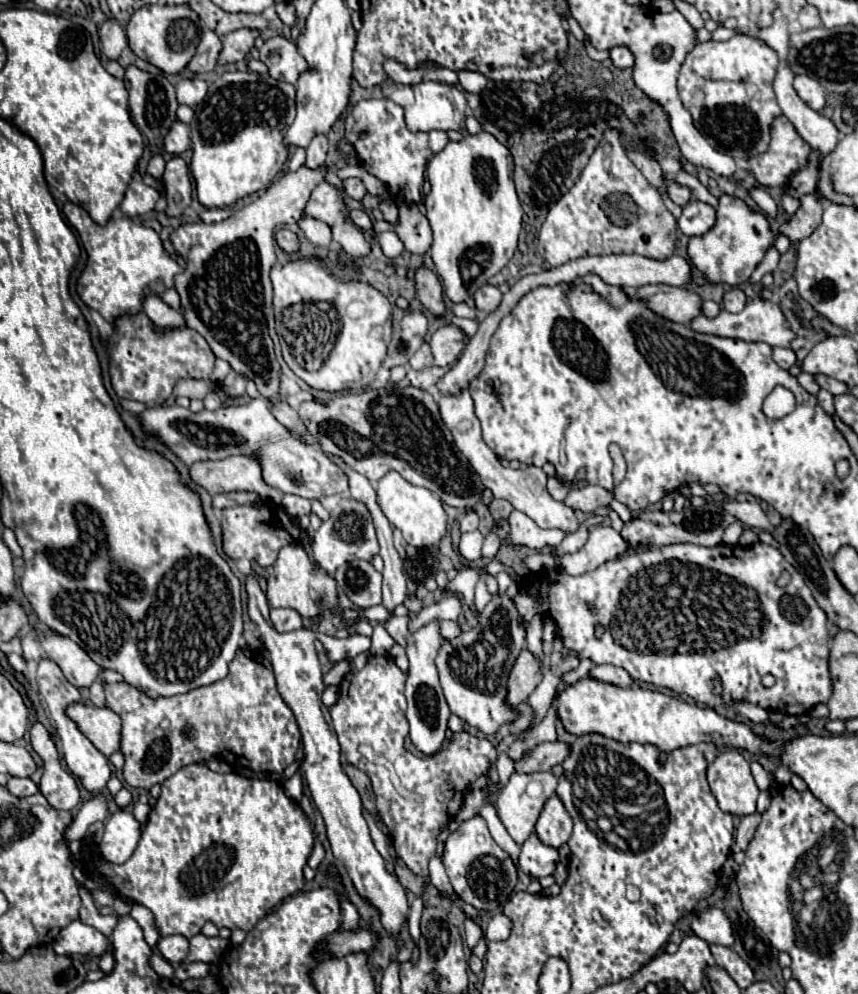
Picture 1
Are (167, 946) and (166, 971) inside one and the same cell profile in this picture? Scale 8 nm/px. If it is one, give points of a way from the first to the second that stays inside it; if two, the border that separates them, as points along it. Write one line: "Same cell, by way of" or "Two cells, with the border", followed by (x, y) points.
Two cells, with the border (156, 950), (157, 954), (162, 955), (175, 968)

